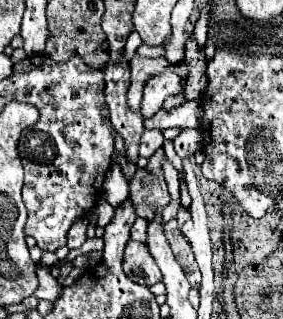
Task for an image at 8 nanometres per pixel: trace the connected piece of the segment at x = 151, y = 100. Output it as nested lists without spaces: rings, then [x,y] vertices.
[[[171,64],[165,68],[165,72],[161,72],[157,76],[151,76],[145,82],[143,102],[141,102],[141,114],[145,118],[147,116],[153,116],[163,106],[163,100],[169,94],[184,95],[184,86],[181,86],[181,78],[173,72],[173,66]]]

